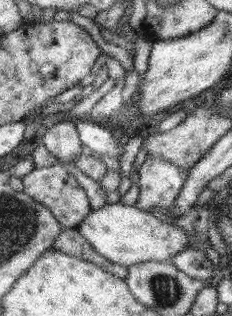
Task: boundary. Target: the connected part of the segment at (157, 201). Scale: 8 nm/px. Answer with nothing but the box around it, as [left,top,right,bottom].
[136,157,192,212]

